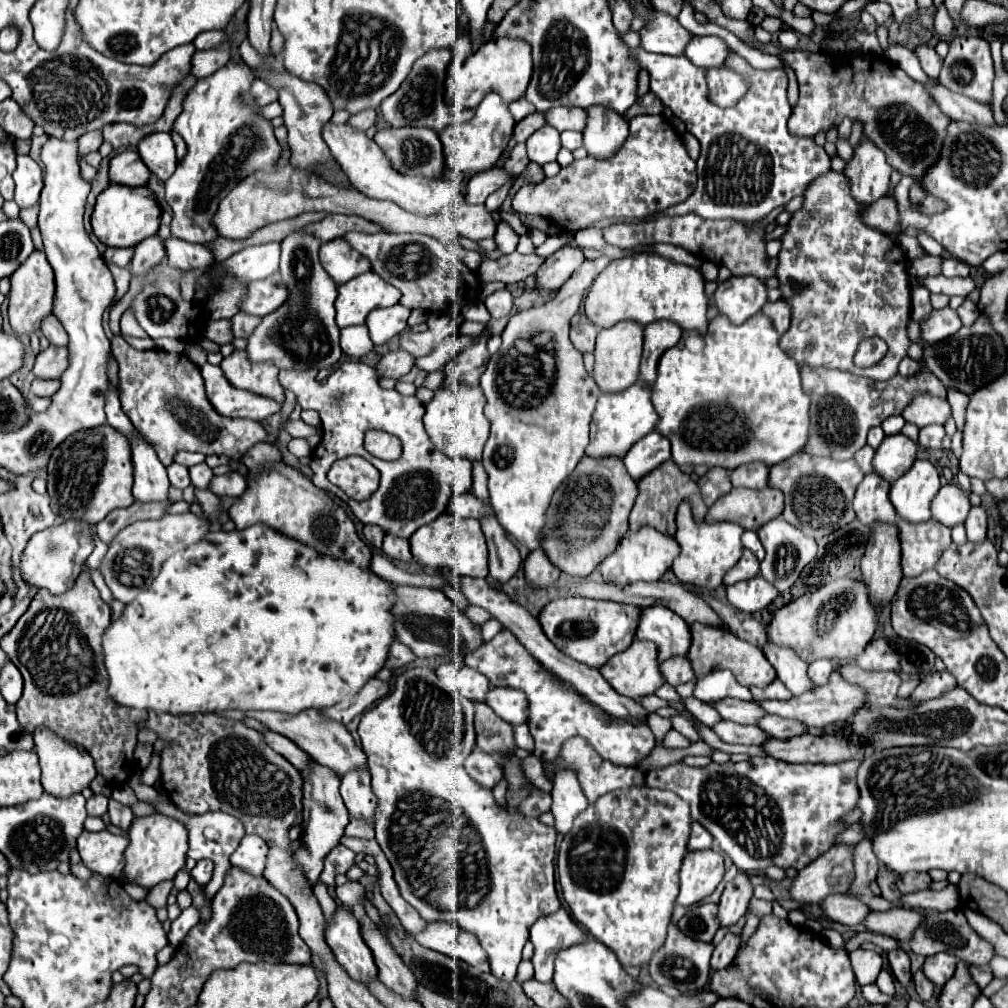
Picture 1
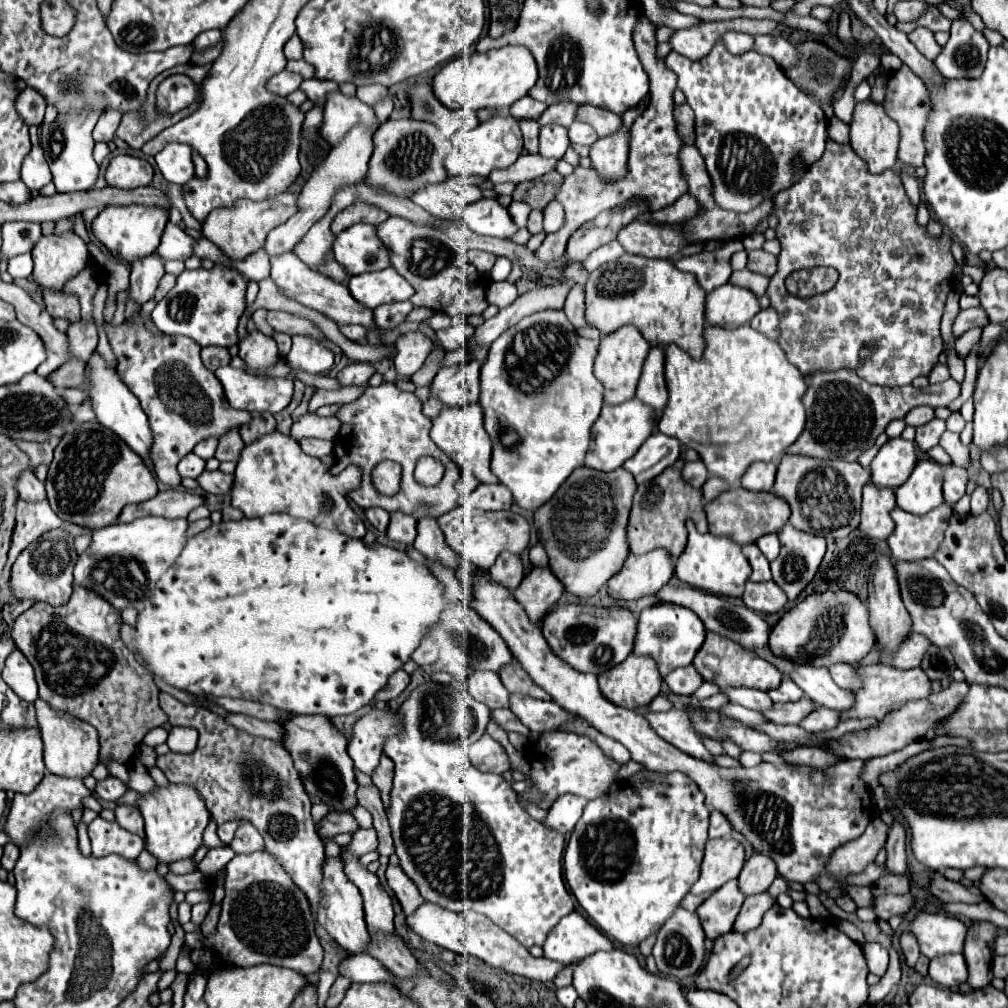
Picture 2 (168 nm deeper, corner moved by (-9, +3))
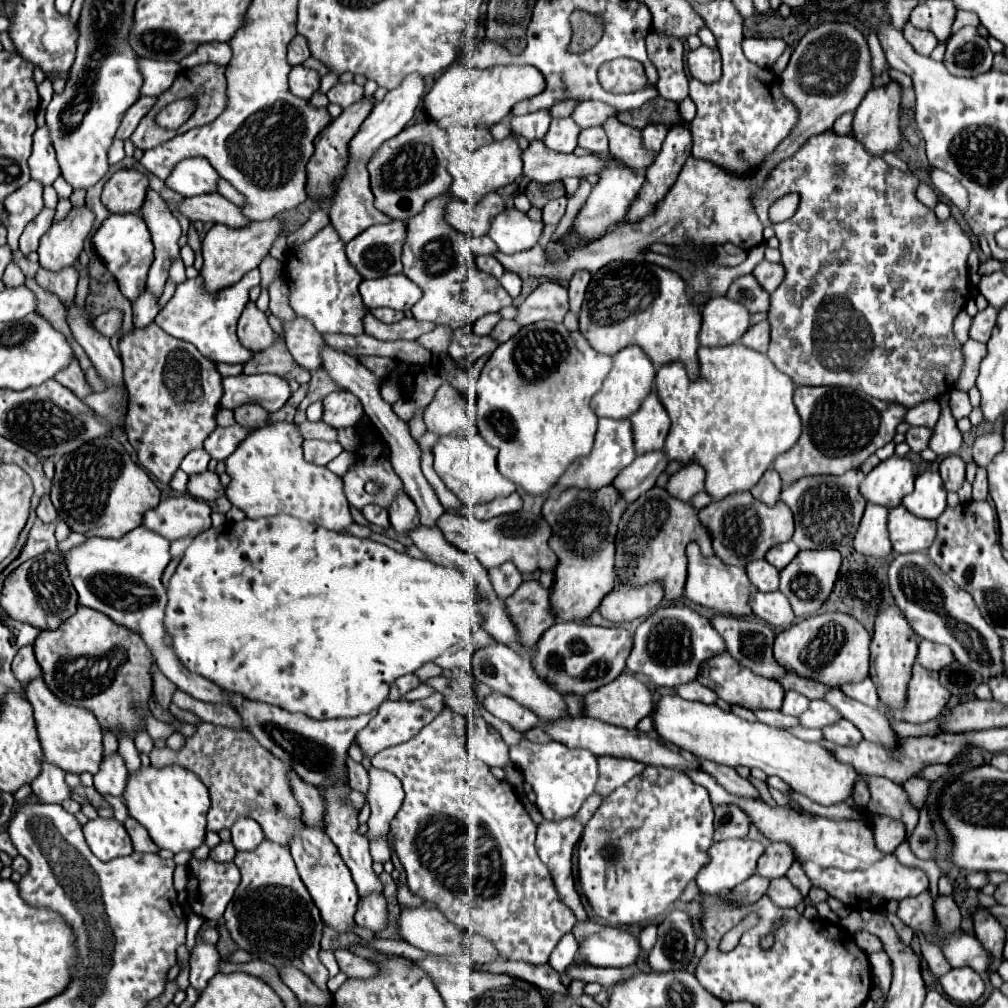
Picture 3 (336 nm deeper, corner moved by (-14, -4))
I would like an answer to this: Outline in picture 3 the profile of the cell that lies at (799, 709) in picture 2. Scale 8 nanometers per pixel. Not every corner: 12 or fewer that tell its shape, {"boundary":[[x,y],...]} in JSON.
{"boundary":[[810,701],[800,715],[804,727],[822,729],[842,715],[826,701]]}

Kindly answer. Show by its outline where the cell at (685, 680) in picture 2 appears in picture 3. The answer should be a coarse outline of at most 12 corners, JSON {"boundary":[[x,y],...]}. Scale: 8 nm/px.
{"boundary":[[698,681],[680,685],[680,697],[716,703],[718,695]]}

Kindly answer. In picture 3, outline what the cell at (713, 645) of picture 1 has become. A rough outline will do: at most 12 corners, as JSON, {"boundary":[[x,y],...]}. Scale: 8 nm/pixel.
{"boundary":[[728,653],[700,667],[698,681],[750,711],[782,707],[784,689]]}

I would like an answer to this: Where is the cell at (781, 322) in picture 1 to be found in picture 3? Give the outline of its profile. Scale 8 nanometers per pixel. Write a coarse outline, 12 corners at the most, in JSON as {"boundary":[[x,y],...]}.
{"boundary":[[760,321],[742,335],[742,345],[766,353],[768,321]]}

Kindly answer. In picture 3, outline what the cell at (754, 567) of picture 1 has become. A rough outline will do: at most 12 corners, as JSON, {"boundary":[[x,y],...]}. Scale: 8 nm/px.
{"boundary":[[766,559],[746,565],[758,591],[778,589],[778,569]]}

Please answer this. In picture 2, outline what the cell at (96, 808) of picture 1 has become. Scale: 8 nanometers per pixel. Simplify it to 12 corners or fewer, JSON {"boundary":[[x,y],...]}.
{"boundary":[[121,780],[97,782],[95,794],[101,800],[117,802],[127,788]]}

